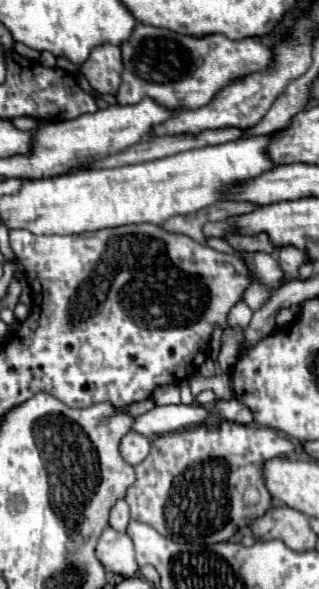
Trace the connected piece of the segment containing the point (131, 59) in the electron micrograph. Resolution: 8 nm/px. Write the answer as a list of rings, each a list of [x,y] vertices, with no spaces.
[[[137,23],[131,37],[121,45],[123,73],[121,87],[115,95],[117,103],[131,105],[151,97],[167,109],[205,107],[213,95],[233,79],[257,73],[269,67],[271,47],[253,37],[231,41],[225,35],[179,35],[169,29]]]

